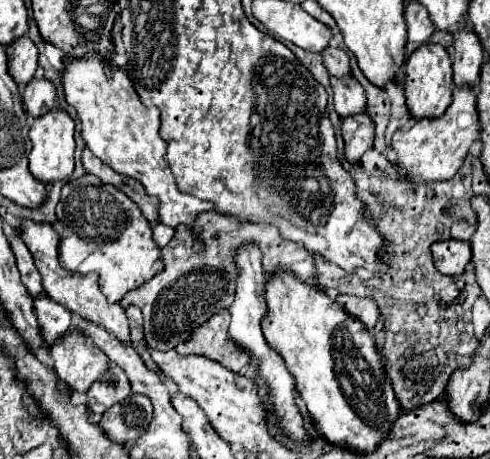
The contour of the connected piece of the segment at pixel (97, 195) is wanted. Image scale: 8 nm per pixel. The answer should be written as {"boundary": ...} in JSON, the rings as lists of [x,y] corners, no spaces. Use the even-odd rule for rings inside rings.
{"boundary":[[[94,175],[68,181],[62,187],[56,217],[62,227],[60,239],[80,243],[76,249],[62,243],[60,261],[72,265],[74,269],[70,271],[74,273],[100,273],[100,289],[108,301],[118,303],[128,291],[144,285],[162,271],[162,255],[152,239],[150,221],[142,215],[138,205],[114,185],[106,185]]]}

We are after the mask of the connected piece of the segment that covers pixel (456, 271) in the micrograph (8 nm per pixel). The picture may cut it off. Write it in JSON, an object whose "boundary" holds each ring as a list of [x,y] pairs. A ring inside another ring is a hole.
{"boundary":[[[456,239],[436,241],[436,243],[432,243],[430,251],[432,251],[434,267],[442,275],[450,275],[450,277],[462,275],[466,271],[466,265],[472,259],[468,241],[456,241]]]}

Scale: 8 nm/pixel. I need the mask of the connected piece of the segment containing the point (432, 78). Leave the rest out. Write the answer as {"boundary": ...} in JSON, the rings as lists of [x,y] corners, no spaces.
{"boundary":[[[438,43],[420,45],[406,61],[406,103],[414,117],[438,117],[452,101],[452,65],[450,55]]]}

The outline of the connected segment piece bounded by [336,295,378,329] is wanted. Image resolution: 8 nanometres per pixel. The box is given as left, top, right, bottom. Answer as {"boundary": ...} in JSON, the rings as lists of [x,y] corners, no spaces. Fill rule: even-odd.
{"boundary":[[[338,295],[336,301],[344,307],[350,309],[354,317],[358,317],[368,329],[374,329],[378,321],[378,305],[368,299],[368,297],[354,297],[354,295]]]}

